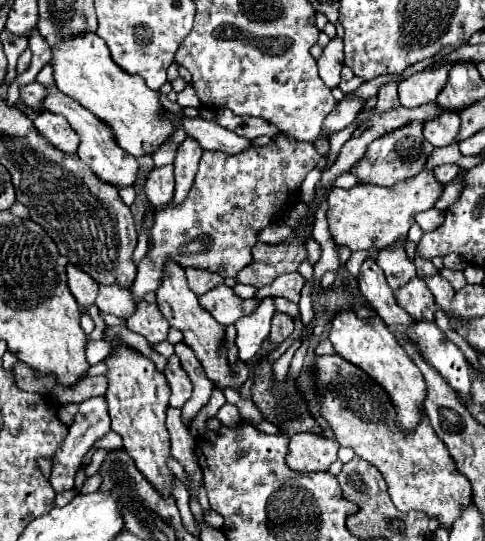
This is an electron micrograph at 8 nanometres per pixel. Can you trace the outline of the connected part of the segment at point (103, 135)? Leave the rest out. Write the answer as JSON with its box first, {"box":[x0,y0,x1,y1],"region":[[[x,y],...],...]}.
{"box":[40,84,138,188],"region":[[[56,84],[46,86],[46,98],[40,104],[40,112],[56,112],[60,116],[64,116],[70,126],[76,130],[76,134],[80,136],[80,148],[78,148],[78,156],[92,168],[92,172],[102,178],[104,182],[116,186],[116,188],[126,188],[132,186],[136,176],[138,176],[138,162],[134,156],[130,156],[126,150],[122,150],[116,142],[116,138],[112,138],[112,128],[106,122],[100,122],[92,112],[88,112],[84,106],[80,106],[80,102],[68,98],[64,92],[56,90]]]}

